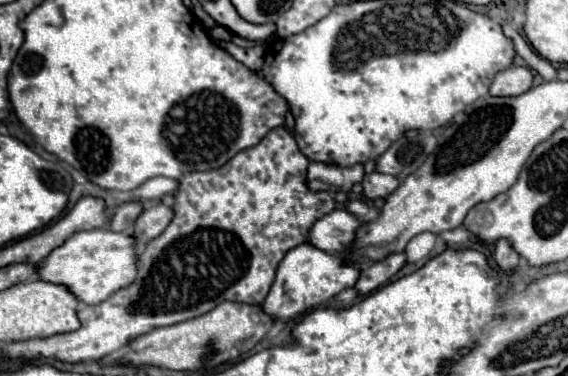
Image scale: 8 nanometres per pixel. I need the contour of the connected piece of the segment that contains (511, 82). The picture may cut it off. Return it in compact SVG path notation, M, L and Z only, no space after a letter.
M512 65L506 71L500 71L490 87L490 95L494 97L516 97L526 93L532 87L532 71L526 67Z

